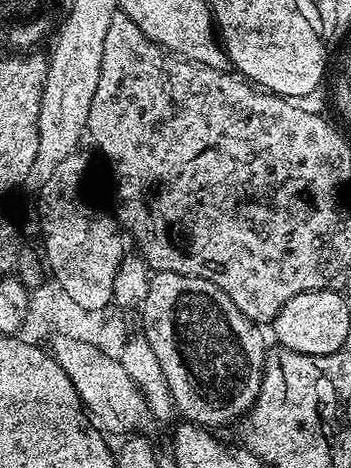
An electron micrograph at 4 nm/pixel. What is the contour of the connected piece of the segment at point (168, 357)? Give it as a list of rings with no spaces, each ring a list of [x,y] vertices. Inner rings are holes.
[[[156,271],[149,279],[149,287],[143,299],[145,311],[141,314],[141,322],[145,325],[143,336],[151,344],[151,348],[155,352],[155,356],[159,356],[159,364],[165,373],[165,379],[169,385],[169,391],[173,397],[173,404],[178,415],[182,419],[188,420],[194,424],[200,424],[206,428],[217,428],[213,426],[225,426],[228,422],[233,422],[237,417],[248,415],[253,409],[253,402],[259,396],[259,388],[261,387],[261,376],[265,369],[265,359],[267,357],[267,349],[265,350],[265,338],[261,335],[262,327],[256,322],[252,322],[247,316],[243,316],[243,312],[239,312],[239,308],[235,308],[235,304],[231,304],[229,297],[219,288],[215,288],[215,284],[211,284],[202,278],[192,278],[191,276],[183,276],[175,272]]]

